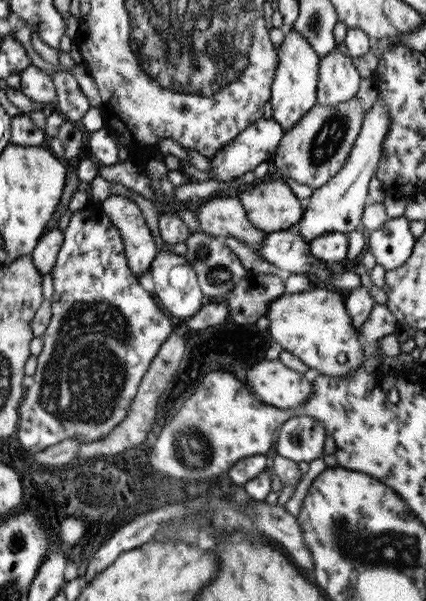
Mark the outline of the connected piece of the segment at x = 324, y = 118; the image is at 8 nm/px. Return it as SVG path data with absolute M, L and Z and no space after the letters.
M356 96L340 105L314 104L302 117L282 134L280 143L273 153L272 163L281 177L294 179L312 190L326 183L341 169L353 141L359 132L363 115L360 99Z

